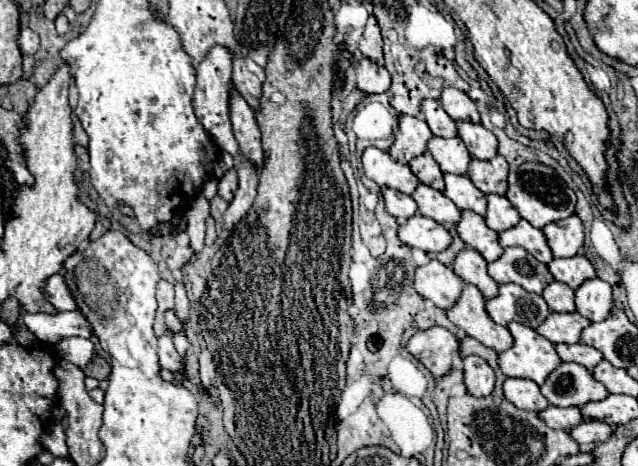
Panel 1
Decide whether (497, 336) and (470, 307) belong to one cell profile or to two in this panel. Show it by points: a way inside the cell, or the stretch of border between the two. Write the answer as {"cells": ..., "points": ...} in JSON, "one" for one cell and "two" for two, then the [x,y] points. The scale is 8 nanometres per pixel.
{"cells":"one","points":[[478,321]]}

